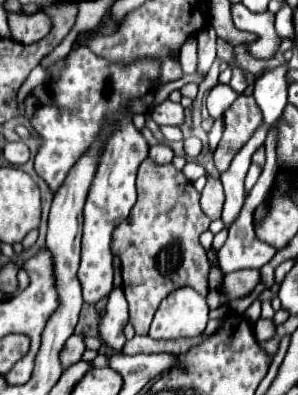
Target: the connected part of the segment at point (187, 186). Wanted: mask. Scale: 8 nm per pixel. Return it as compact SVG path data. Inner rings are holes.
M146 159L138 169L136 189L138 201L130 217L112 233L112 253L122 261L122 289L130 305L130 323L138 335L146 335L160 301L176 287L188 285L200 295L208 295L210 263L198 237L208 229L210 219L200 209L200 193L172 163L158 165Z

